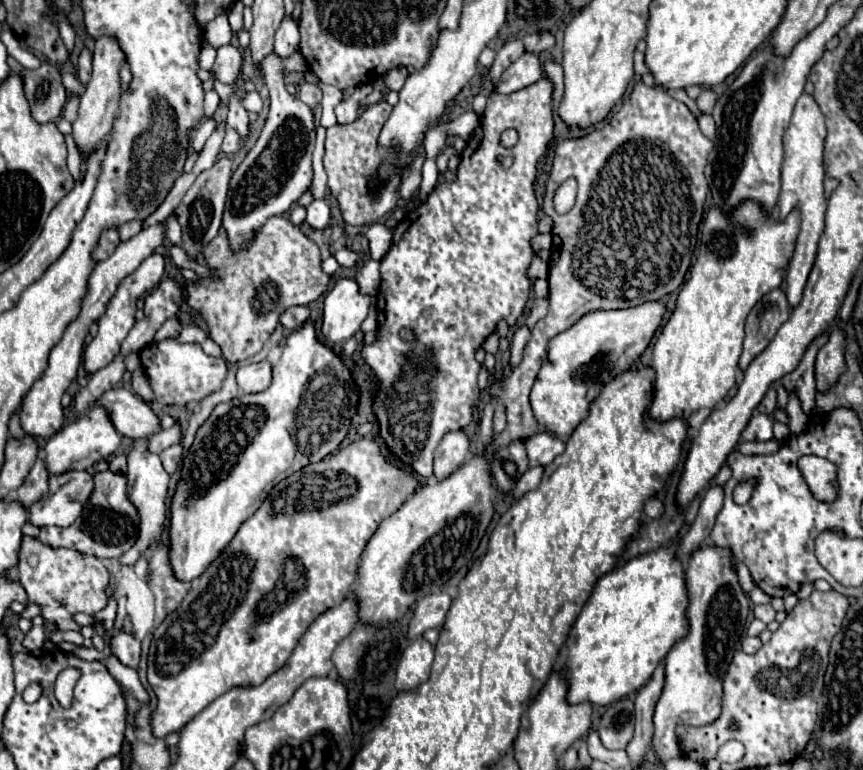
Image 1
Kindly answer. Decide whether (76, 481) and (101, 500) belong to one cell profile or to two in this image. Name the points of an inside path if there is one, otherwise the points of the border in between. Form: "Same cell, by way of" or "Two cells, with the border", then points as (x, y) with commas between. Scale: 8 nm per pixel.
Two cells, with the border (41, 528), (43, 526), (67, 527), (79, 519), (85, 504), (90, 500), (93, 493), (94, 482), (92, 472)

